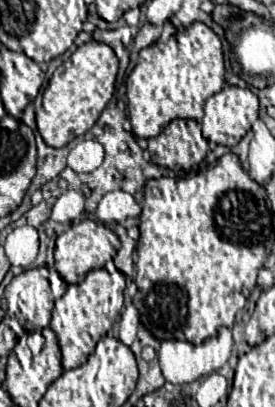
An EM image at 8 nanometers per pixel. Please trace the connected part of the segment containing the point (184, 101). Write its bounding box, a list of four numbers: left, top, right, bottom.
[126,22,224,138]

